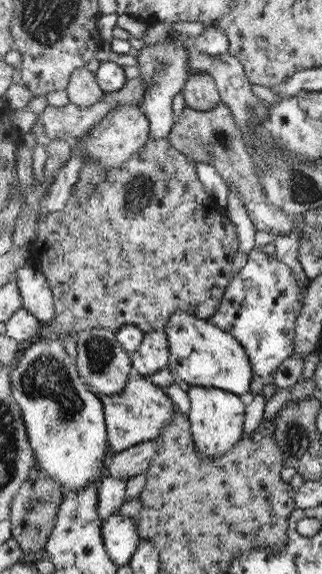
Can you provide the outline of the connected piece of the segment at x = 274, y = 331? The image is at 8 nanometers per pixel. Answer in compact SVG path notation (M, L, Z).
M254 247L248 253L245 266L231 280L222 302L218 304L218 310L211 316L211 322L229 331L245 346L250 363L254 367L254 373L265 380L294 354L298 316L302 314L303 306L305 306L304 294L306 294L306 289L303 292L299 288L296 275L289 266L277 260L275 256L265 253L264 249Z

